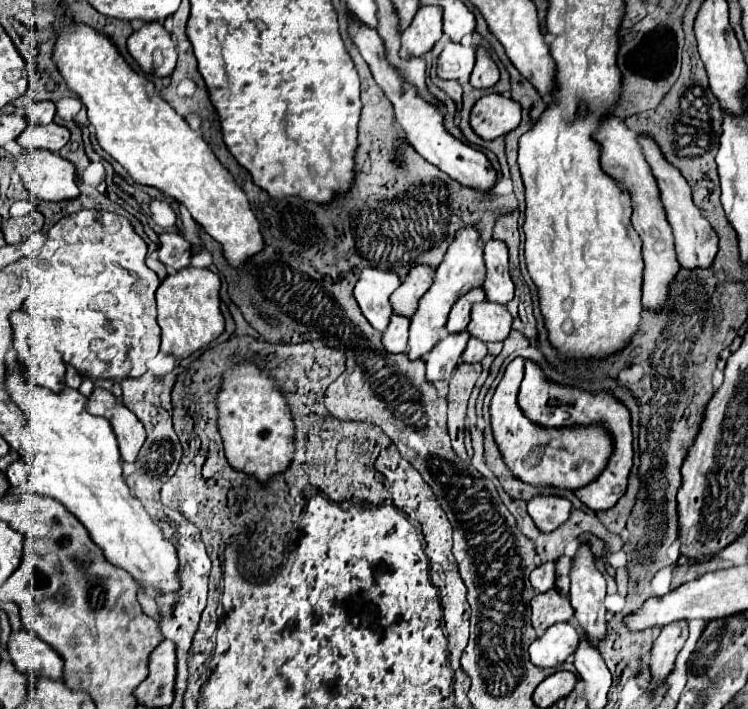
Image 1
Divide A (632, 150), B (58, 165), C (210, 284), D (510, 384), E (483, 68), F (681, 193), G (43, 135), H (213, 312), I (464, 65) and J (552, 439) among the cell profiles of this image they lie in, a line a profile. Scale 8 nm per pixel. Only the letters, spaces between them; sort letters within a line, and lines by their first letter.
A
B
C H
D J
E
F
G
I

